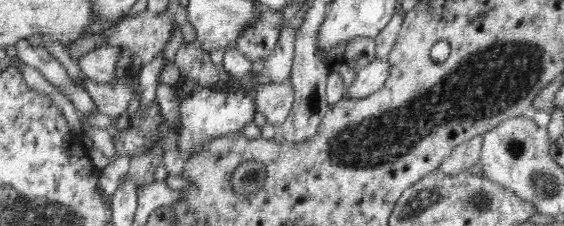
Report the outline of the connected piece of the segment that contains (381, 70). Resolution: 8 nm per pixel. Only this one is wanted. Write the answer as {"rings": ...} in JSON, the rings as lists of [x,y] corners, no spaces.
{"rings":[[[377,59],[362,67],[351,82],[351,85],[345,89],[342,98],[349,97],[369,97],[381,91],[383,84],[389,75],[388,59]]]}

